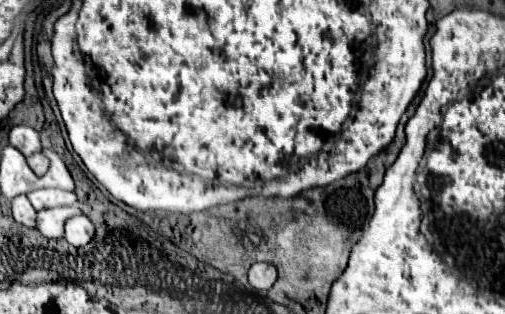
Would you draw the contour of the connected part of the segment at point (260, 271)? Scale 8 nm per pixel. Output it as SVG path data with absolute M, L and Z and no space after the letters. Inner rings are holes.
M256 262L256 264L252 264L252 268L248 272L250 284L258 290L268 290L276 282L276 278L278 278L276 266L268 264L268 262Z

